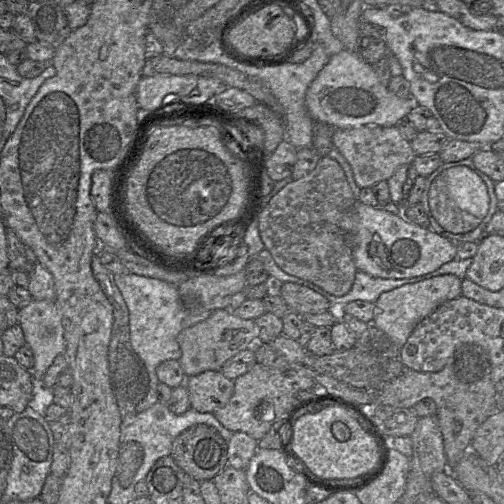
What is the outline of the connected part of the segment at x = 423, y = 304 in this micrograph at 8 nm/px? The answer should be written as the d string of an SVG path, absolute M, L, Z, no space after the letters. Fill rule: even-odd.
M443 274L384 292L374 303L372 324L385 332L397 346L402 347L418 323L446 301L462 295L461 283L462 279L456 275Z

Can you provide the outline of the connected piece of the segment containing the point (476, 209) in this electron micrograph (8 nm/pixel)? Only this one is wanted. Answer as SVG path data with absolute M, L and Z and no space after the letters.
M471 158L457 162L442 163L433 173L426 177L425 189L421 201L430 221L430 229L455 243L479 242L485 235L485 227L498 210L494 191L495 182L478 170Z

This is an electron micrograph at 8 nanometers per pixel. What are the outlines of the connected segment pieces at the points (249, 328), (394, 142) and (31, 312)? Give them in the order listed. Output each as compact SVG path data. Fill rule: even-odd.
M218 309L204 321L181 331L177 337L181 349L180 365L187 377L209 370L219 371L223 364L242 350L257 344L254 320L241 319L230 309Z
M364 125L348 129L336 129L333 145L349 163L356 184L362 189L387 181L404 164L412 163L415 153L408 140L395 126Z
M32 300L19 308L19 325L34 355L31 375L41 380L54 359L65 353L66 340L55 300Z

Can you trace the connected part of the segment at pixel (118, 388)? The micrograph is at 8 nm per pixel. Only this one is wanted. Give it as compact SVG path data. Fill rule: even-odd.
M98 250L92 257L91 269L113 308L113 326L108 347L108 363L110 384L115 396L123 423L130 423L140 412L147 410L158 402L157 386L160 383L156 377L156 384L152 385L148 371L142 359L133 350L130 343L129 311L127 305L114 281L114 275L100 262Z

